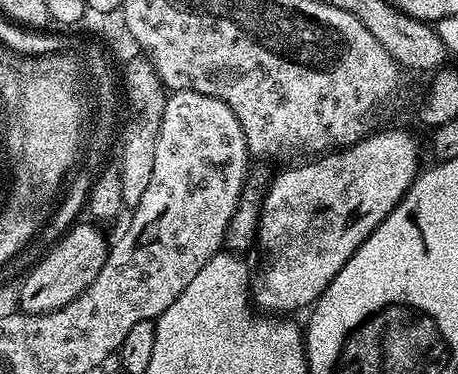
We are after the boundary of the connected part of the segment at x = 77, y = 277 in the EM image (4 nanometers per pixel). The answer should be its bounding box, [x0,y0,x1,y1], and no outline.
[18,223,109,313]

